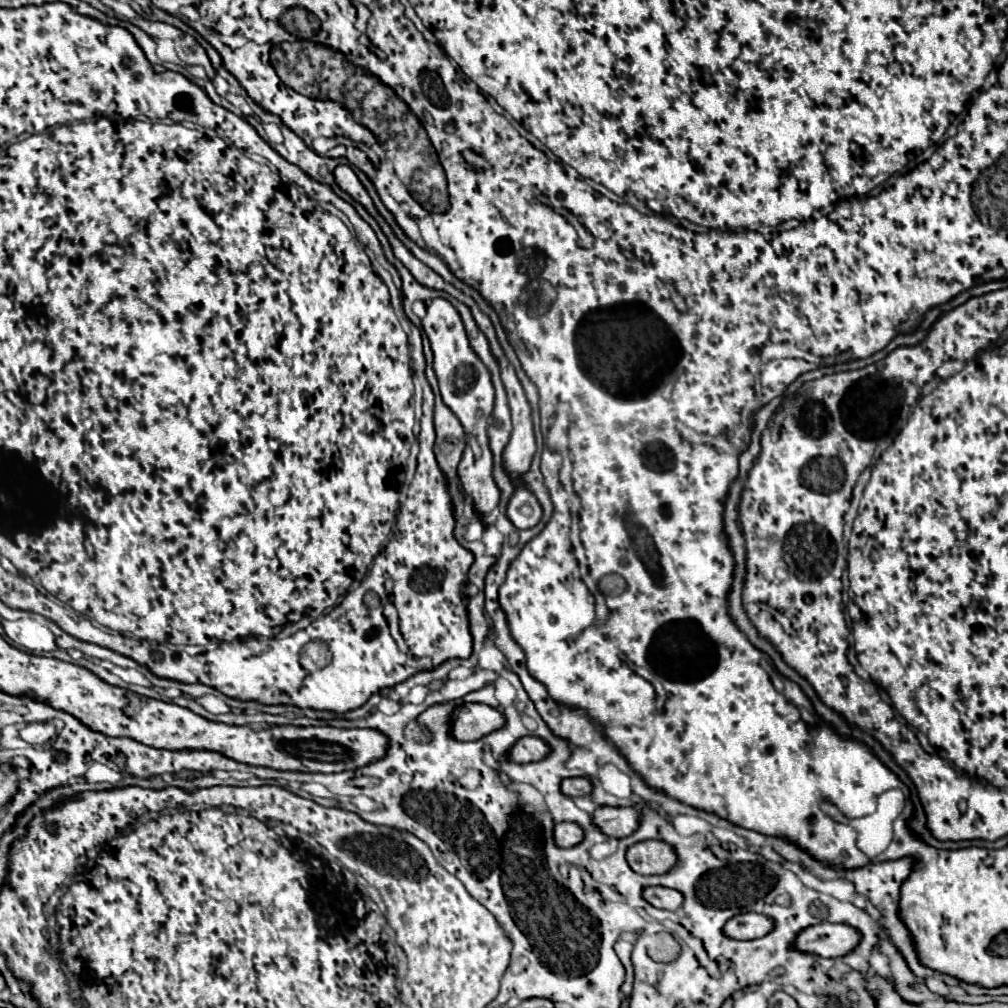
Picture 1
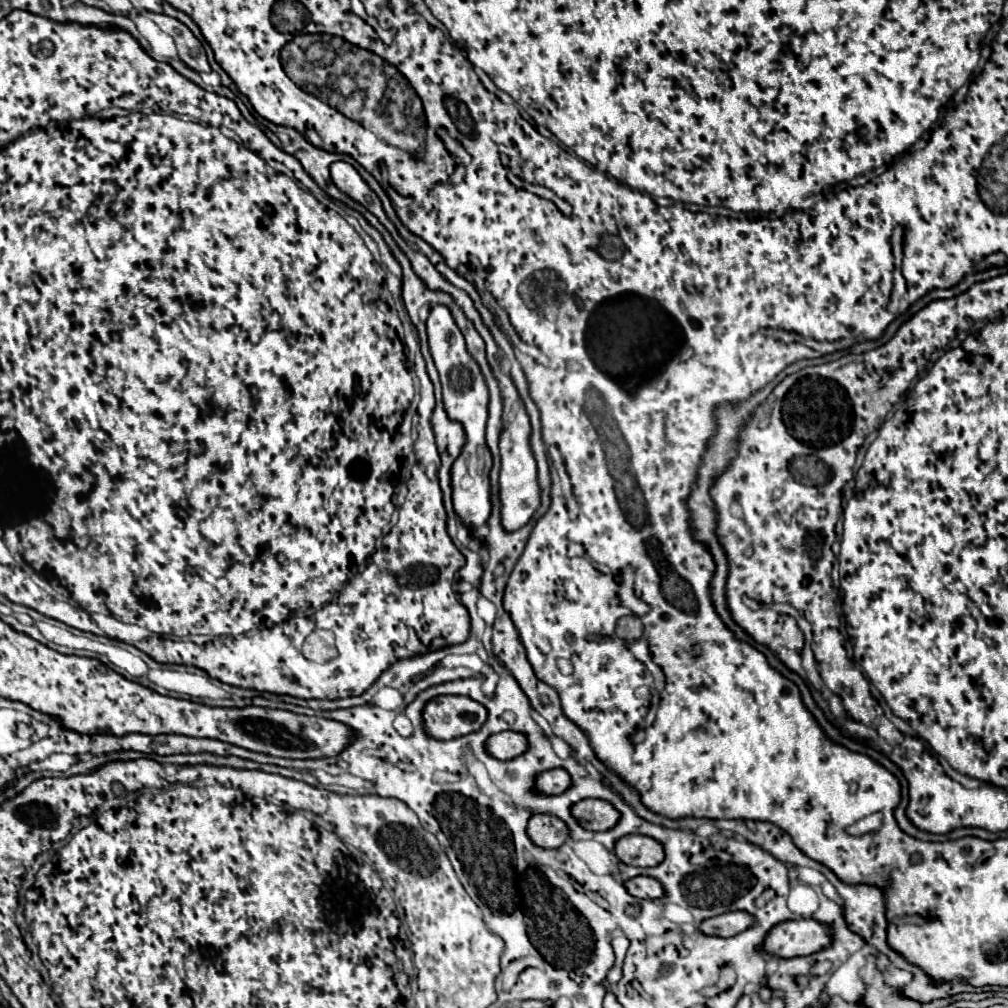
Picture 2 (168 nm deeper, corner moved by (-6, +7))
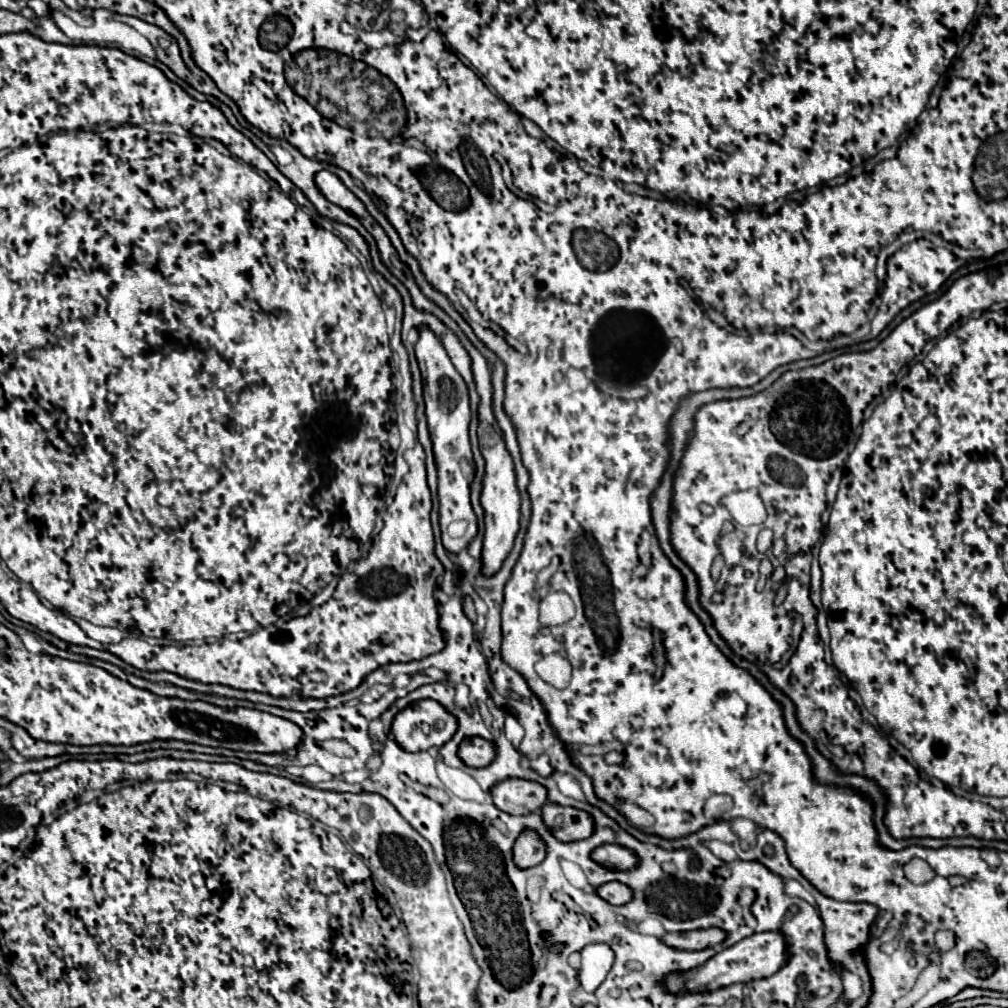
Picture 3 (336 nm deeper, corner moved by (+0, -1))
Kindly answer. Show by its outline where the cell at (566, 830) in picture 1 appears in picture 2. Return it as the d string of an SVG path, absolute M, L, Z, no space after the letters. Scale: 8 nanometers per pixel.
M545 813L531 815L529 825L527 825L527 835L541 849L557 849L569 839L565 823Z

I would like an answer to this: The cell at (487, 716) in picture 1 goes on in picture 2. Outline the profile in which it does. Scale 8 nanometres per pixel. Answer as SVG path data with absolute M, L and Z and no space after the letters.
M439 695L423 707L423 727L431 739L455 739L473 733L485 719L485 707L461 695Z

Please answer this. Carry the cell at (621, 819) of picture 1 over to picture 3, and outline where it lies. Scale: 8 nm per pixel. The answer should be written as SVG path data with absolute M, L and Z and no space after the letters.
M547 803L541 809L545 825L559 841L579 841L587 839L595 831L593 817L587 811L575 807L563 807L555 803Z

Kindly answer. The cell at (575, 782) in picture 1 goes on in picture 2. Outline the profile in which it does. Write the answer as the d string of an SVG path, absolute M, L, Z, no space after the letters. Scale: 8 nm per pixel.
M551 769L543 771L541 775L535 777L535 789L541 795L561 795L571 783L571 777L567 775L565 769Z

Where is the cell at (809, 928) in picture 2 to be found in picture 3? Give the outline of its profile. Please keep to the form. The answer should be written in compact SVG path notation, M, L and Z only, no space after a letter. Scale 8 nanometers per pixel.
M765 931L765 933L753 933L751 937L735 943L733 947L727 947L719 951L715 957L711 957L705 965L687 971L687 973L673 973L667 977L665 985L669 991L677 993L681 989L691 989L691 991L711 991L717 987L733 985L733 983L749 983L753 979L769 977L777 973L789 959L787 953L787 939L781 935L781 931Z

